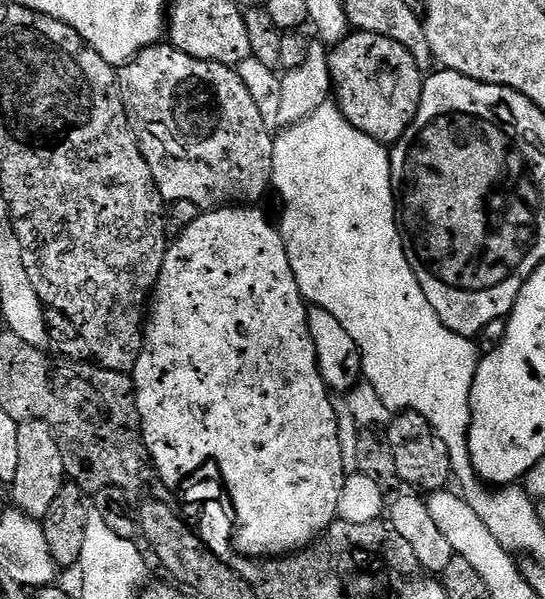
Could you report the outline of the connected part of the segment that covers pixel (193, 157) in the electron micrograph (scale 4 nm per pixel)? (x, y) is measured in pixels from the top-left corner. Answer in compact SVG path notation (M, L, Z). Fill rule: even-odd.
M158 42L151 48L145 48L128 64L120 65L117 82L121 85L121 100L125 103L125 113L137 139L139 150L143 154L147 166L151 166L151 174L155 178L162 200L172 202L182 199L193 202L200 210L212 210L230 206L253 206L261 202L257 200L264 198L265 191L270 191L273 182L273 141L275 136L274 133L269 133L269 128L265 125L265 116L261 113L261 108L257 105L252 90L233 72L236 71L228 64L216 64L210 60L196 60L183 54L168 42Z

